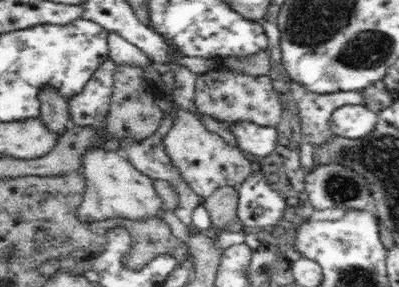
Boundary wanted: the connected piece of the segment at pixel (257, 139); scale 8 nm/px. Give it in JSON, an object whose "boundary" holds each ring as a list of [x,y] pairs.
{"boundary":[[[239,121],[229,124],[228,129],[237,141],[235,148],[254,157],[265,158],[273,153],[277,146],[276,127],[262,127],[251,122]]]}

